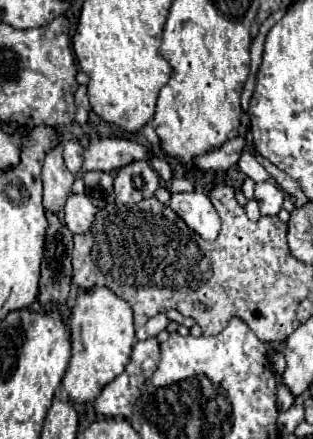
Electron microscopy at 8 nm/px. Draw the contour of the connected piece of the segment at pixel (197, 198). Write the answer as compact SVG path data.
M182 192L172 194L170 208L188 224L190 230L200 234L204 240L214 240L220 232L220 218L210 198L204 192Z

